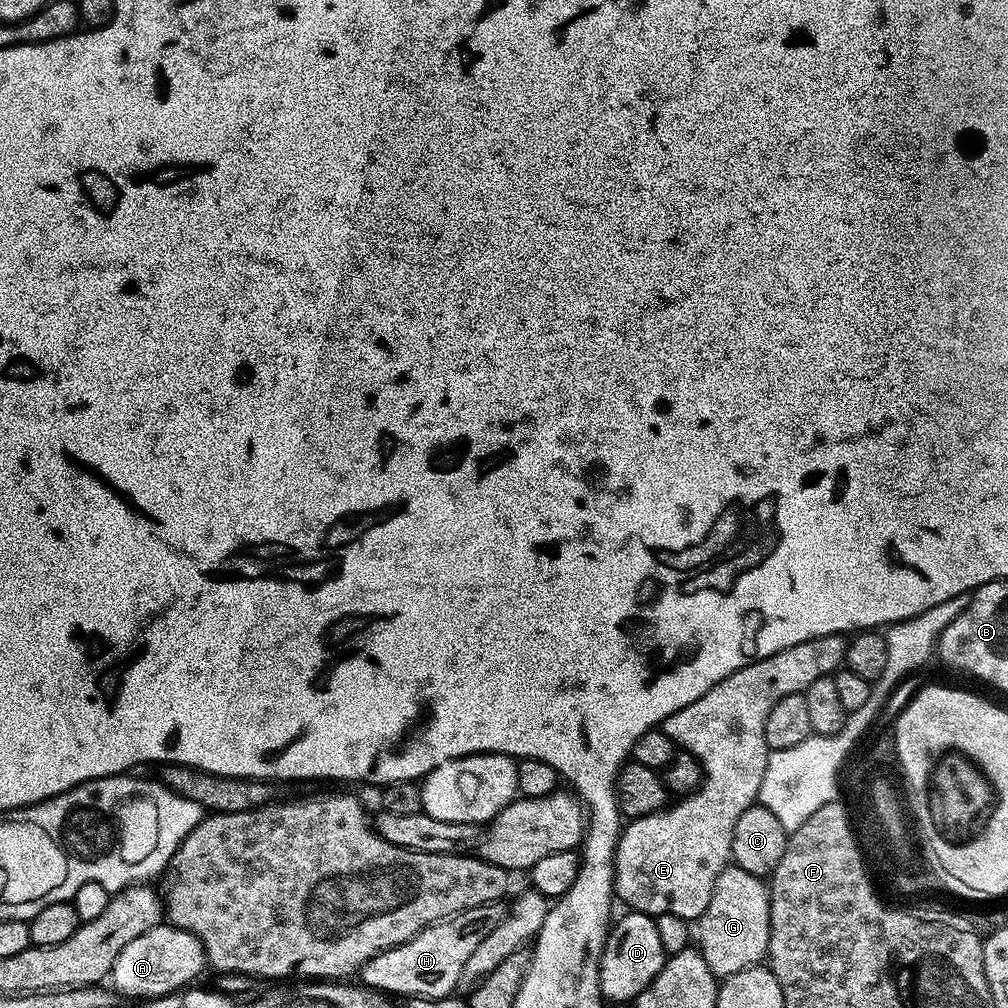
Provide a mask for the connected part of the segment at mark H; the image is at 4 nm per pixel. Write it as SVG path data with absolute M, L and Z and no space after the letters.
M497 902L449 916L447 920L440 920L429 928L423 928L419 934L412 936L404 944L399 944L397 948L387 948L367 960L358 973L359 979L364 979L363 983L377 993L393 992L396 996L404 996L403 998L421 996L437 1000L453 995L460 982L462 966L466 966L470 954L474 954L478 942L487 938L505 915L505 905Z

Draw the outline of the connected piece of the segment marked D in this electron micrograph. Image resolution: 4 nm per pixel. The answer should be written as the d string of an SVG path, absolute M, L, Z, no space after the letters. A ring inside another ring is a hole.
M631 910L625 911L625 916L621 918L620 921L613 923L611 925L610 931L608 933L608 939L604 941L604 952L600 956L600 994L605 1001L611 1002L611 1000L617 1000L618 1003L624 1004L627 1002L635 1001L638 994L642 994L642 990L646 990L646 986L650 986L650 982L654 982L654 978L662 970L666 959L666 953L664 947L662 946L662 938L658 935L658 926L656 925L655 919L649 916L646 912L633 912Z

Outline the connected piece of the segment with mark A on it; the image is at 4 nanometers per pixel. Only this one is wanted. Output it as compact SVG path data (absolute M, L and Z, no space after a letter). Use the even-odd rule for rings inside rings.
M161 922L157 928L146 930L146 934L134 938L134 942L130 942L130 946L126 946L122 954L118 954L112 967L110 984L121 997L168 996L172 992L179 992L185 986L191 985L195 981L192 979L203 968L206 968L204 943L192 932Z

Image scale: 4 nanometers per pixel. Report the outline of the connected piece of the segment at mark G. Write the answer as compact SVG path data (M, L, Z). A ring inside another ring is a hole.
M724 868L722 874L718 874L718 882L714 882L710 906L706 906L698 921L698 947L702 958L706 958L706 966L710 966L718 978L757 967L768 954L769 922L769 885L741 868Z

